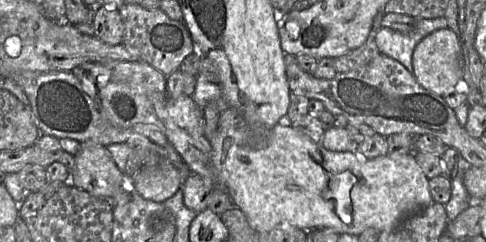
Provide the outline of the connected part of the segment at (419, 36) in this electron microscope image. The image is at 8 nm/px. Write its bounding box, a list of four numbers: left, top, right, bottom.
[375,17,448,74]

